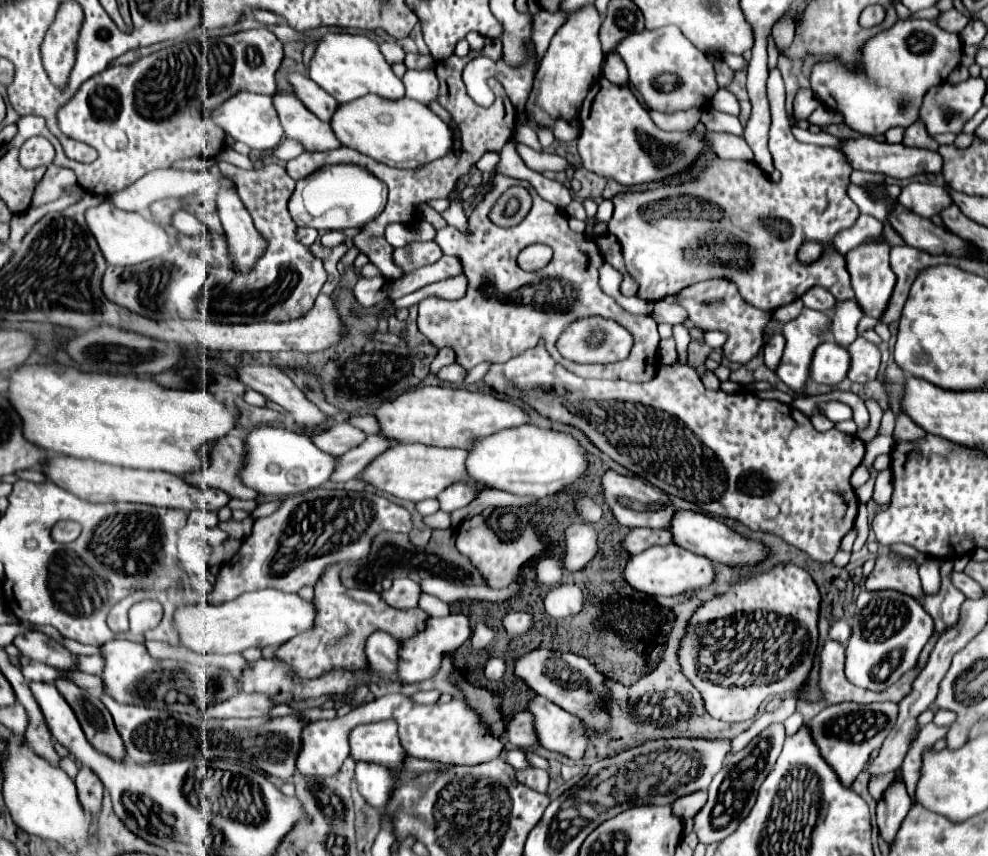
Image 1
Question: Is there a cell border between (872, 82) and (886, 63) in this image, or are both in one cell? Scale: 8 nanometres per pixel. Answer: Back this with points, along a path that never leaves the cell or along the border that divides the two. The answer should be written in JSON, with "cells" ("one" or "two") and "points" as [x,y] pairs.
{"cells":"one","points":[[878,73]]}

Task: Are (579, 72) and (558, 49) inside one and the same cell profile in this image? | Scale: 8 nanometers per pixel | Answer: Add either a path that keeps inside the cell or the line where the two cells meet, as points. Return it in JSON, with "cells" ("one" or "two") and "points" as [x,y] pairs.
{"cells":"one","points":[[570,65]]}

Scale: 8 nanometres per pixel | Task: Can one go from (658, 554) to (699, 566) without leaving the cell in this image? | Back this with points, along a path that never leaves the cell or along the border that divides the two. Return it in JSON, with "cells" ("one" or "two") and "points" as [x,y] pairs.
{"cells":"one","points":[[666,570]]}

